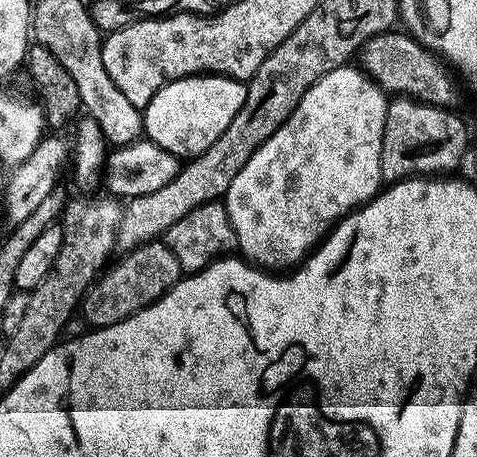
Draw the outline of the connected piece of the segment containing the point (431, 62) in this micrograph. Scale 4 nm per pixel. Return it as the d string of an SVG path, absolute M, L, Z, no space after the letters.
M393 33L377 34L362 44L359 51L360 69L364 70L369 79L380 86L386 95L416 98L417 101L432 106L456 107L457 86L453 83L454 75L450 67L433 51L420 46L408 33Z

